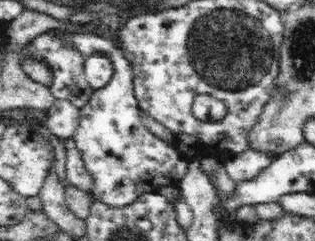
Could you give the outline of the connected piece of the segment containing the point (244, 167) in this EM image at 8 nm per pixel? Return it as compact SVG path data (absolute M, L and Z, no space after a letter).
M246 150L223 161L224 169L235 183L255 179L270 164L272 159L263 153Z

